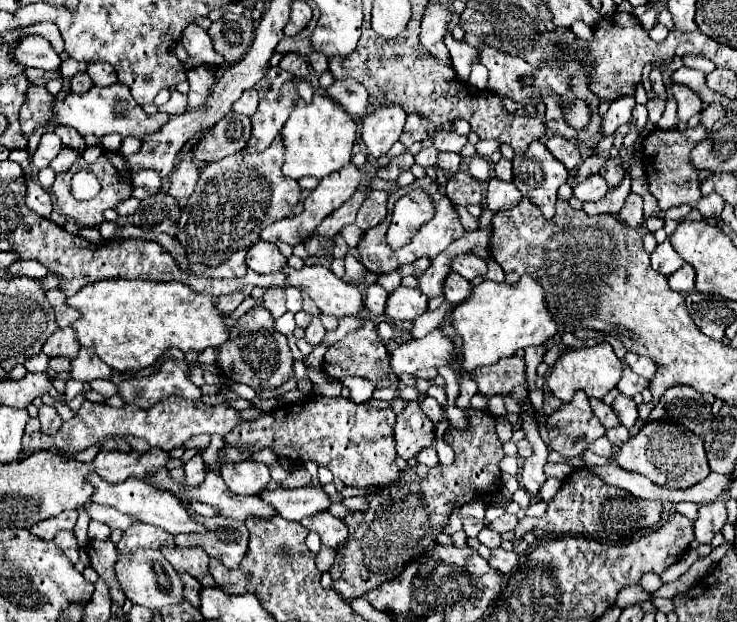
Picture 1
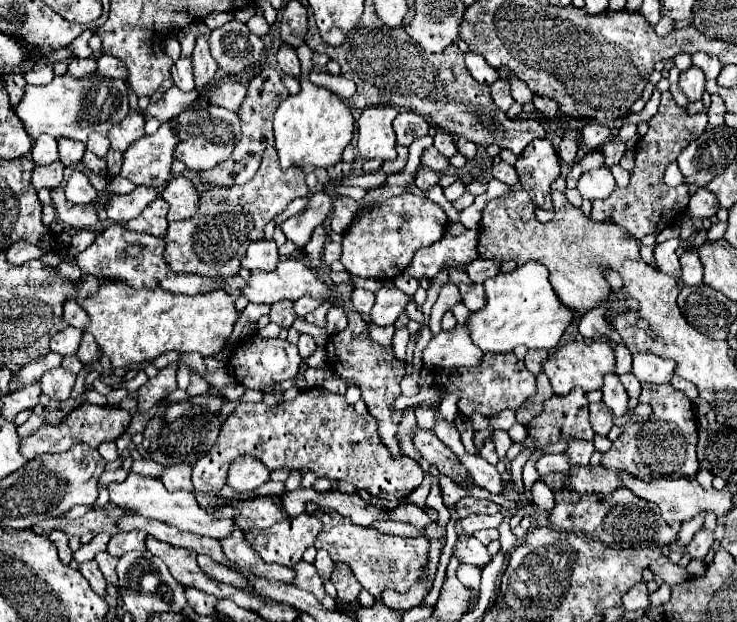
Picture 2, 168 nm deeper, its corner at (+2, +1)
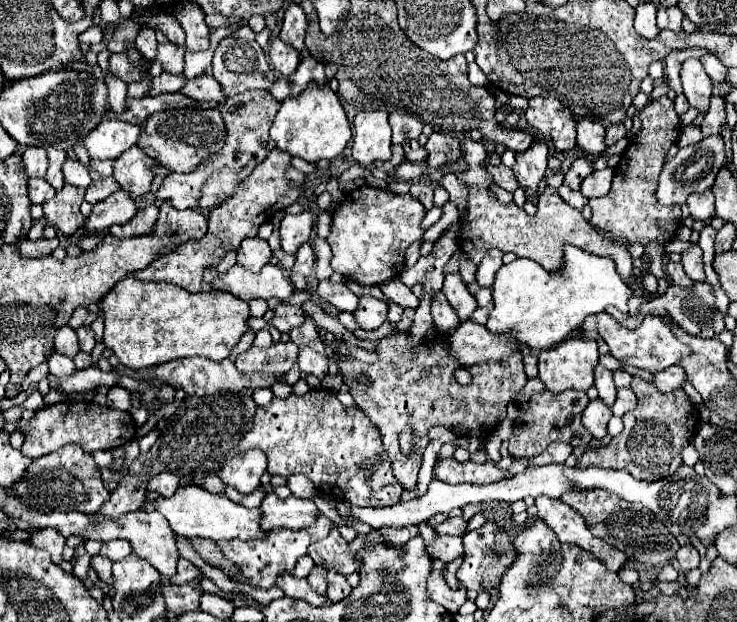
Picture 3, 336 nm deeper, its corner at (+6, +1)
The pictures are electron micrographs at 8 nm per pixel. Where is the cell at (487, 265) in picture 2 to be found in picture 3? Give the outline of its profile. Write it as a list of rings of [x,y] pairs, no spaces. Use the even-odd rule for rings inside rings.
[[[489,249],[487,255],[483,257],[481,265],[477,267],[477,283],[481,287],[491,287],[493,281],[495,281],[495,273],[499,271],[499,267],[503,265],[501,261],[503,253],[499,249]]]

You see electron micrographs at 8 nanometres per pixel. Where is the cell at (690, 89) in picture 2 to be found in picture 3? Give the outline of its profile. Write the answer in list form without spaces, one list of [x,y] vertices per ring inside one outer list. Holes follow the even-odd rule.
[[[687,59],[683,63],[681,83],[683,83],[683,93],[689,101],[689,105],[695,107],[699,113],[707,113],[713,85],[699,59]]]

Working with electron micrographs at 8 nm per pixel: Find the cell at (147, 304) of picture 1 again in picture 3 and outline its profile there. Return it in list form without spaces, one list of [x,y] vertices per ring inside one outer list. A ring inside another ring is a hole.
[[[121,279],[101,301],[105,319],[105,345],[121,365],[129,369],[147,369],[179,357],[207,357],[223,361],[231,355],[251,317],[249,303],[211,289],[207,293],[189,293],[173,283]]]

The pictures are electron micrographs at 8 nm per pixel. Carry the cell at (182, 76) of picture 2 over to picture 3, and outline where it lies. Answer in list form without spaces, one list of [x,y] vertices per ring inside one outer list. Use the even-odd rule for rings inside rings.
[[[163,73],[163,75],[159,75],[159,77],[153,77],[153,79],[151,79],[149,95],[155,97],[155,95],[161,95],[161,93],[179,91],[179,89],[183,87],[183,81],[187,81],[187,77],[171,77],[169,73]]]

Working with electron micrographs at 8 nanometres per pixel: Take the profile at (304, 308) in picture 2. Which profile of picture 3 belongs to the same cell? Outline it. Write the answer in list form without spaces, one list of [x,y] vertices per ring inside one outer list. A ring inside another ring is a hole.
[[[319,281],[317,295],[325,299],[329,305],[333,305],[337,311],[349,311],[353,313],[357,309],[359,297],[349,291],[343,283],[331,283],[331,281]]]

